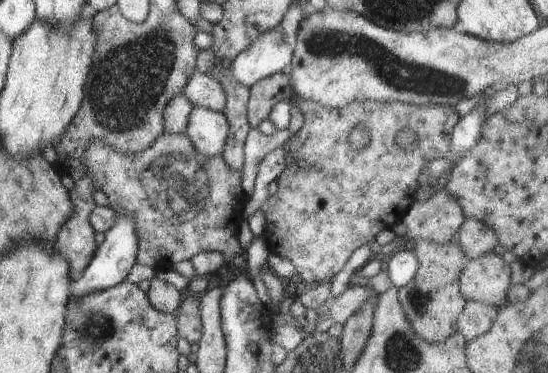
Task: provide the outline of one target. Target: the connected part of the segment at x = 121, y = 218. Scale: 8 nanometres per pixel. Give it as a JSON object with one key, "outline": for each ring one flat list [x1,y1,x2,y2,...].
{"outline":[[117,215,113,227,104,233,105,239,103,243,96,249,94,256,89,265,83,269,80,275,73,281,70,299,81,299,89,293,97,293,97,291,107,291,111,287,121,285,129,275,131,268,136,264,137,251,139,251,139,241,137,241,137,229,135,229,135,221,133,217,125,217,125,215]]}

